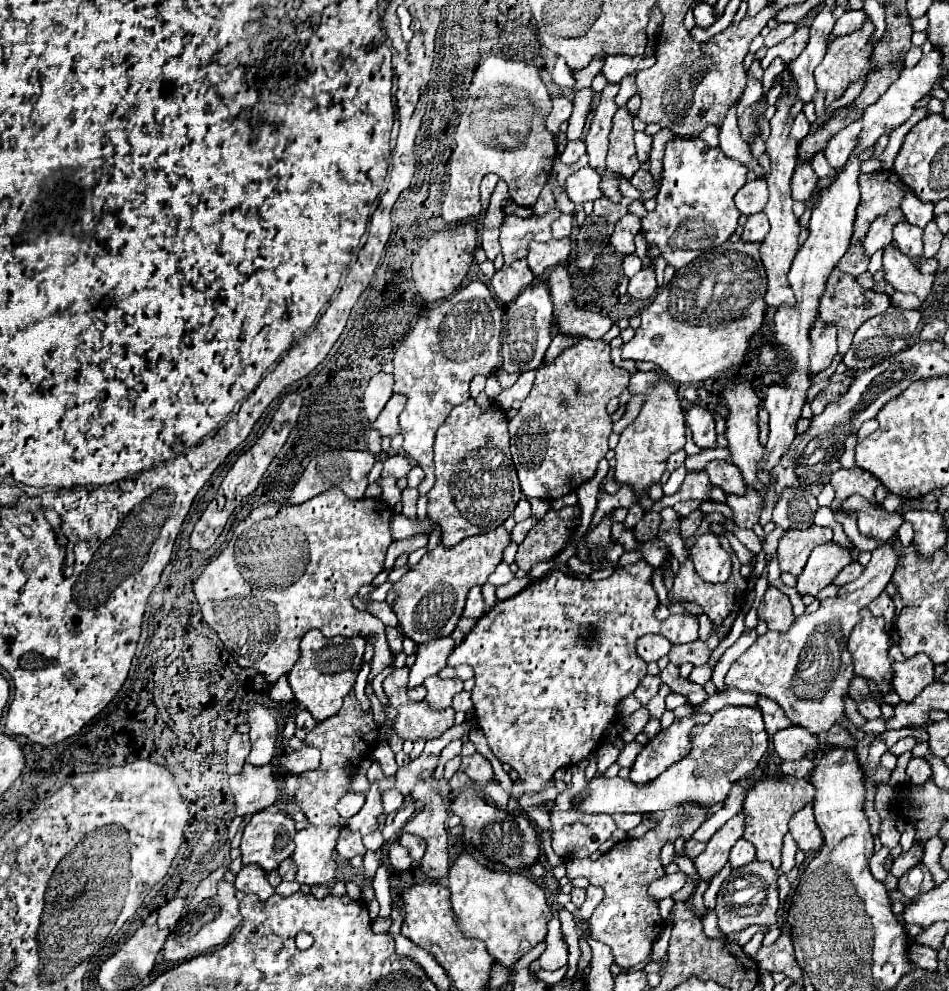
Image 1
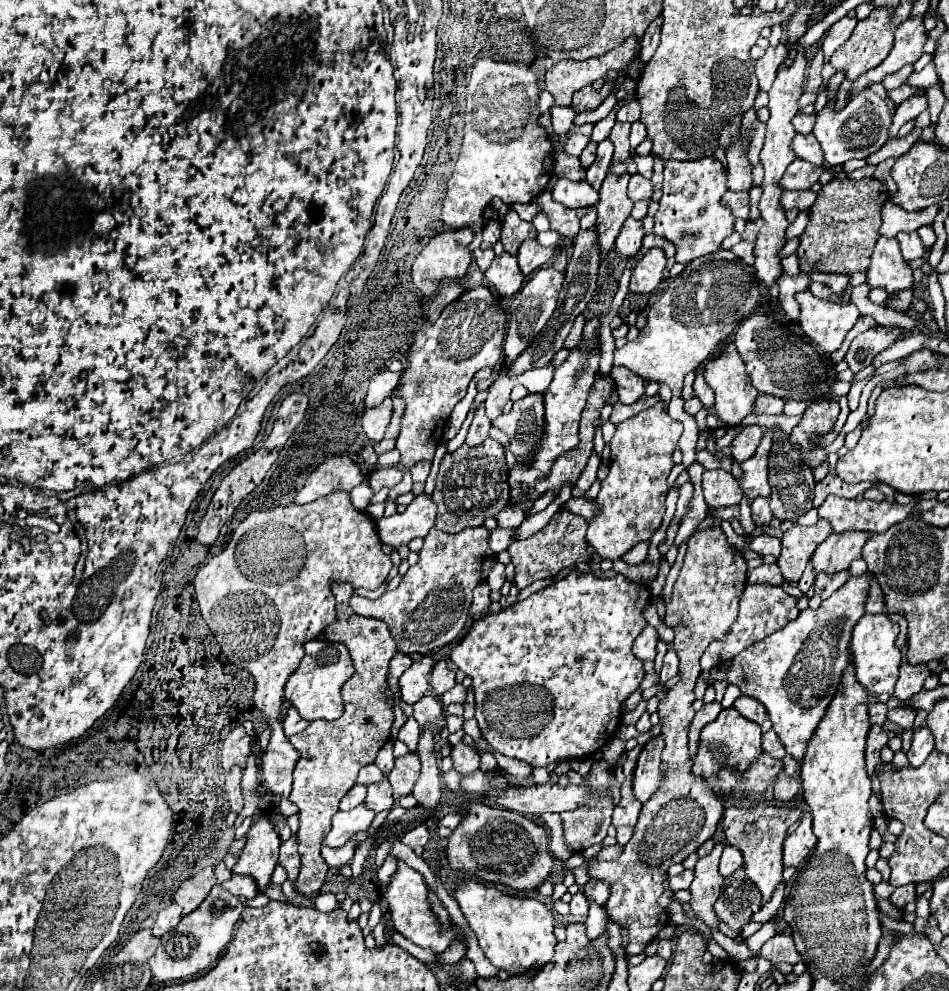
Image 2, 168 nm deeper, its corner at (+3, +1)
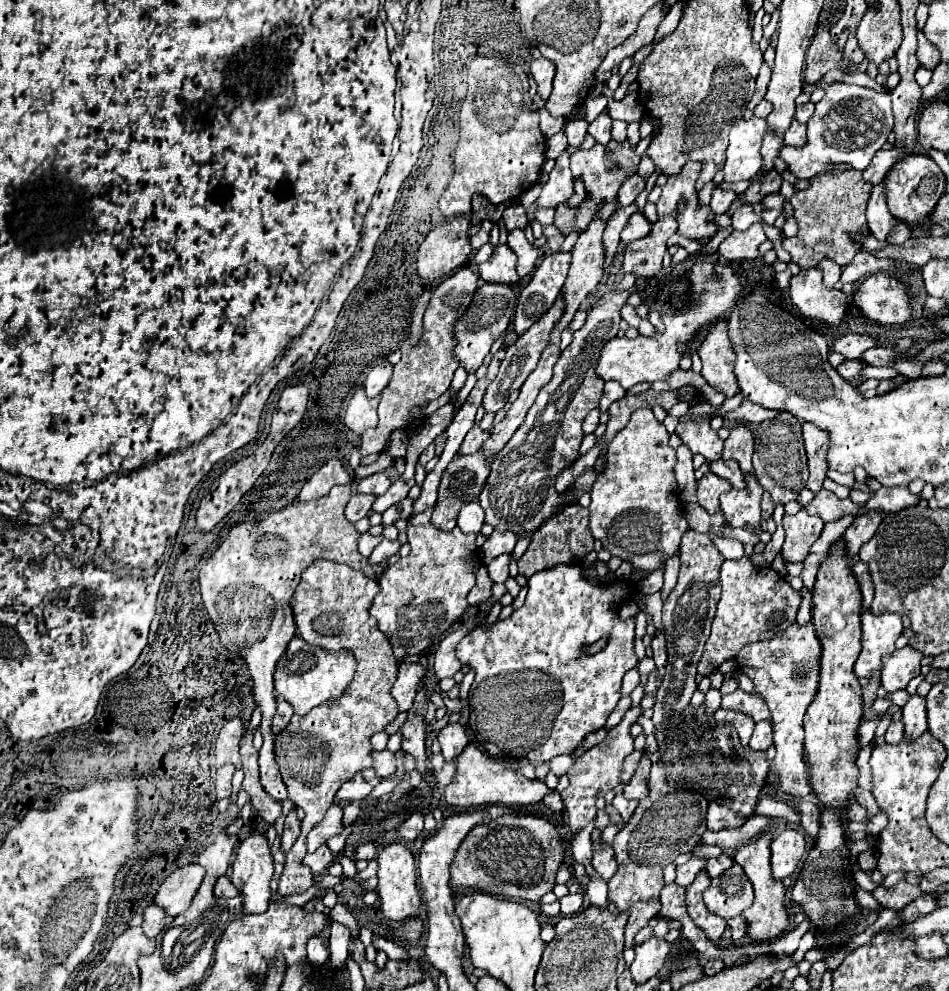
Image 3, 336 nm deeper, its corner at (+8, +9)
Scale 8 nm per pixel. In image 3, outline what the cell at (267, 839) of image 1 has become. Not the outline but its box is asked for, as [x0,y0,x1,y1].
[231,834,273,914]

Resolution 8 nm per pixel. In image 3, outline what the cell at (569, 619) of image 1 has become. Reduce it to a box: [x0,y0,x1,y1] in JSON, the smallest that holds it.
[457,566,639,766]

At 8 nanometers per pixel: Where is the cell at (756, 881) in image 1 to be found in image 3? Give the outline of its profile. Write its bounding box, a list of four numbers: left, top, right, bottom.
[703,864,753,918]

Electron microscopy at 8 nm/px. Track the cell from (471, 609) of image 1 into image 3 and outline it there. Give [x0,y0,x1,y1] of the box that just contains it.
[467,566,493,606]

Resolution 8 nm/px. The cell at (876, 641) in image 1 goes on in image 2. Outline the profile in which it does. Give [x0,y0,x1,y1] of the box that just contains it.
[850,614,902,696]

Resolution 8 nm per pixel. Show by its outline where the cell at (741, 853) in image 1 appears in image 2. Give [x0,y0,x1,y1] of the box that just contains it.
[720,846,742,876]

